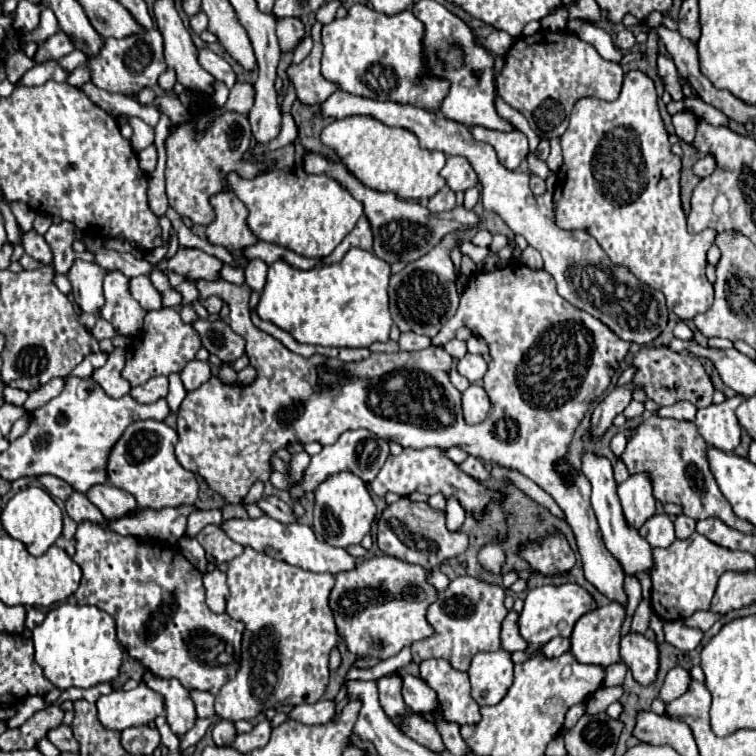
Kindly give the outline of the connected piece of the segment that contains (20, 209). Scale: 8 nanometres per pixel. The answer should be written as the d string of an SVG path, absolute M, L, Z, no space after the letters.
M11 202L11 210L13 210L13 214L15 214L15 218L17 218L17 224L21 226L21 230L23 232L27 232L27 230L31 230L33 228L33 210L27 206L27 204L23 204L23 202Z

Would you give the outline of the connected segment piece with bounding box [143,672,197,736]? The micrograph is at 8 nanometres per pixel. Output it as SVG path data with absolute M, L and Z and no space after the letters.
M145 672L143 682L159 692L165 698L165 712L167 712L167 722L173 734L183 736L185 732L189 732L195 722L197 722L197 714L195 714L195 706L193 700L189 696L189 690L185 686L181 686L179 680L161 680L157 676L153 676L151 672Z

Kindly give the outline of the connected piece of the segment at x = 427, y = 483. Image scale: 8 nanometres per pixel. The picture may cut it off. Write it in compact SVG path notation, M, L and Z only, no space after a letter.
M403 448L401 454L389 456L377 478L369 484L371 490L377 496L385 496L387 492L395 492L399 496L409 496L411 492L423 492L427 496L441 492L445 498L455 496L465 510L471 510L475 514L483 512L485 504L491 500L499 498L495 492L489 492L481 484L477 484L469 474L463 474L459 466L445 456L443 448L423 448L423 450L413 450L413 448Z

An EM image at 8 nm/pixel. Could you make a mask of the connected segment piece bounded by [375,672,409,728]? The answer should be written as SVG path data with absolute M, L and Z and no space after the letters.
M397 672L389 674L389 676L381 676L375 680L377 684L377 692L379 692L379 704L381 708L385 710L387 718L401 728L401 718L405 714L409 714L409 708L407 704L403 702L403 696L401 696L401 686L403 686L403 680Z

